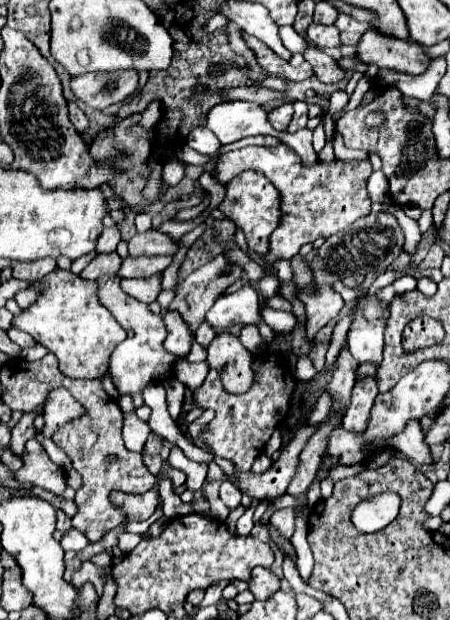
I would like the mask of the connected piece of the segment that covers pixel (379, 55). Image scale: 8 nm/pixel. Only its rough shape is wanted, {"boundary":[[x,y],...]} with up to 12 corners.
{"boundary":[[362,35],[356,53],[376,63],[420,75],[430,61],[414,41]]}

